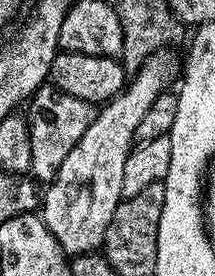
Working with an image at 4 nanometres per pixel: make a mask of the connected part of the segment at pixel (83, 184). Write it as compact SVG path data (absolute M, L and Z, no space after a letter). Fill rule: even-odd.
M164 51L153 55L143 67L135 70L133 77L136 78L133 81L131 78L113 101L99 106L96 118L90 127L86 127L86 135L74 143L74 151L62 159L58 175L43 190L44 222L54 239L58 239L65 254L90 253L103 246L106 231L114 219L114 211L124 197L122 171L134 148L142 119L146 119L158 95L171 86L168 84L171 83L172 76L175 73L177 76L178 65L168 55Z

